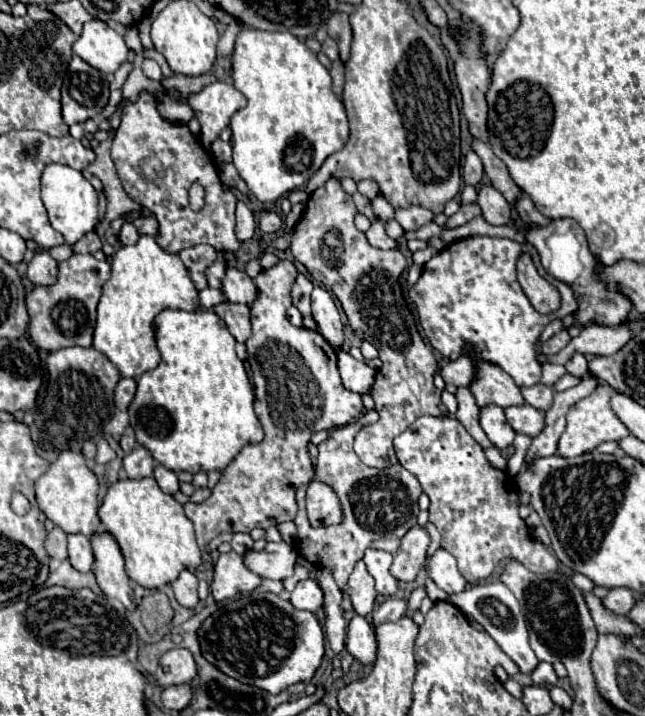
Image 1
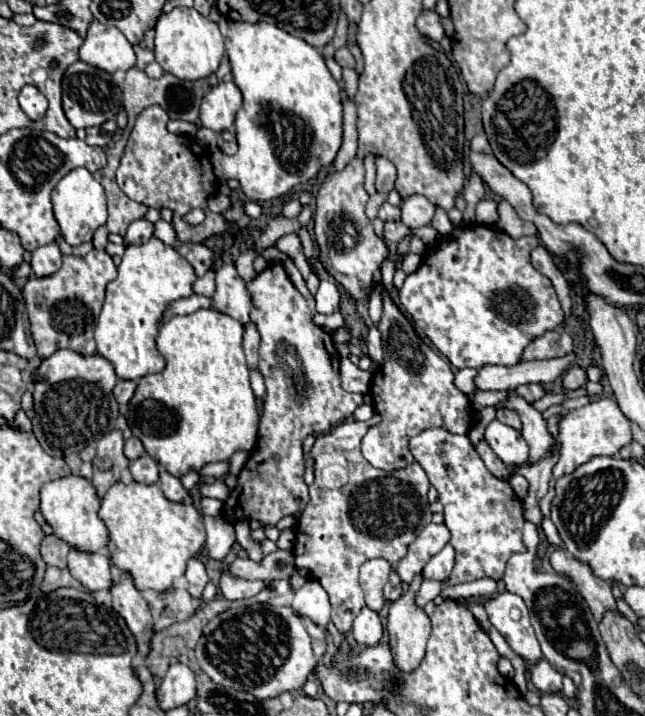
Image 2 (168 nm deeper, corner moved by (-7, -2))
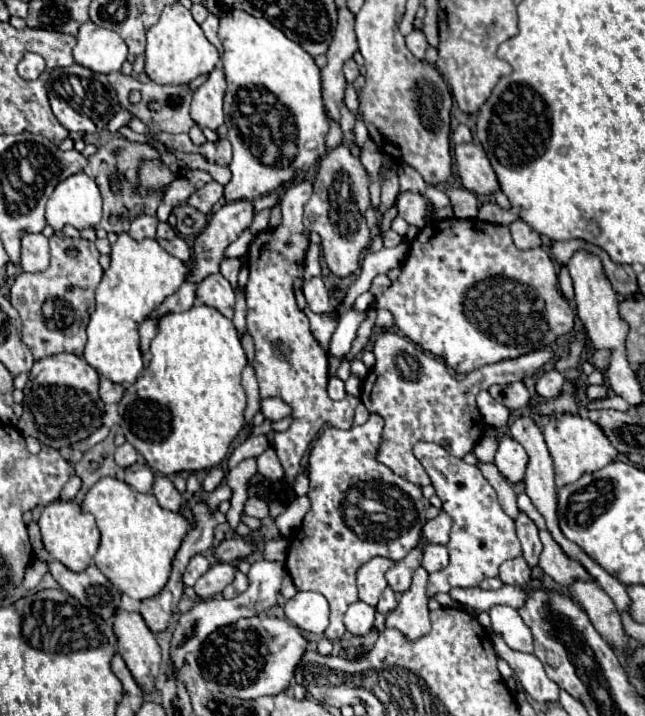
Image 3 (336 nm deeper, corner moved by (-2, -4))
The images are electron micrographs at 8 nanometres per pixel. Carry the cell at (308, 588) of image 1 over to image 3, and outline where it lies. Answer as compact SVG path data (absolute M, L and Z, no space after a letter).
M299 591L285 603L285 617L303 631L323 633L329 625L329 603L321 593Z

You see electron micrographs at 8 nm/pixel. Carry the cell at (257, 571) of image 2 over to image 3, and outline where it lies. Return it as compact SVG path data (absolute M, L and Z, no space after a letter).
M215 563L209 567L207 573L203 573L199 577L199 581L195 583L195 593L201 599L209 599L215 597L217 593L221 593L235 577L235 567L229 563Z

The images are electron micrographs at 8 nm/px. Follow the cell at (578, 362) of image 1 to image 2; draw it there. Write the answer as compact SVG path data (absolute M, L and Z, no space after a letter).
M574 365L574 367L570 367L570 369L564 373L564 381L562 381L562 383L564 383L566 389L578 389L578 387L584 387L586 381L588 381L586 371L584 371L582 367Z

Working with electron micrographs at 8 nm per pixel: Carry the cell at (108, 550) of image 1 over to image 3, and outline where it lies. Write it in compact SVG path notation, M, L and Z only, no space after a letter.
M117 611L113 629L117 635L117 653L125 659L137 685L151 693L159 675L161 649L155 635L147 629L139 613Z

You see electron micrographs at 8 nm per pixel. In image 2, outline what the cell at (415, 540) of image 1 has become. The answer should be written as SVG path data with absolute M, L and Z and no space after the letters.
M430 523L426 525L420 535L408 545L408 553L404 559L400 559L400 563L396 565L396 573L400 575L402 581L412 583L412 579L422 573L424 565L448 543L450 533L446 529L446 525L436 525Z

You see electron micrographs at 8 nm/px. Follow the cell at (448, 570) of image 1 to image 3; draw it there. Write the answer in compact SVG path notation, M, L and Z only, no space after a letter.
M419 539L417 545L423 545L423 567L429 573L435 573L435 571L443 569L449 563L449 553L447 553L445 545L423 543L423 539Z

